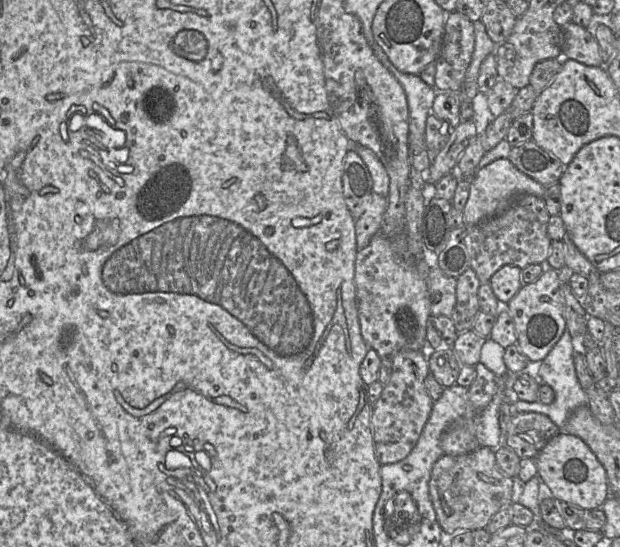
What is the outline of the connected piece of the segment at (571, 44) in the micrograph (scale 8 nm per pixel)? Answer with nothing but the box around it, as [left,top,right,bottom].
[563,22,604,67]

